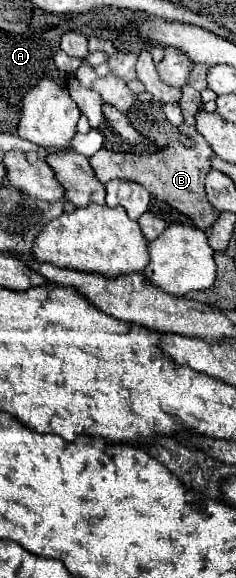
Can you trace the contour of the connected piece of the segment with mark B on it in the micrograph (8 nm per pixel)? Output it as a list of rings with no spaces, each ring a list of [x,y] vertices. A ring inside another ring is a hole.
[[[184,86],[182,98],[180,98],[180,108],[182,108],[184,124],[178,130],[184,132],[194,142],[192,146],[174,142],[154,154],[120,154],[120,152],[112,152],[112,150],[98,150],[90,158],[90,164],[100,182],[106,184],[108,180],[114,180],[114,178],[134,180],[134,182],[142,184],[144,188],[148,188],[150,194],[156,196],[158,200],[164,200],[178,212],[186,214],[198,228],[206,230],[214,224],[214,220],[218,218],[220,212],[214,206],[210,206],[210,202],[206,200],[206,194],[204,194],[204,180],[206,180],[206,174],[210,172],[210,156],[214,152],[208,146],[208,142],[204,142],[204,138],[200,138],[200,134],[194,128],[194,114],[196,114],[196,110],[202,108],[200,92],[194,90],[192,86]]]

